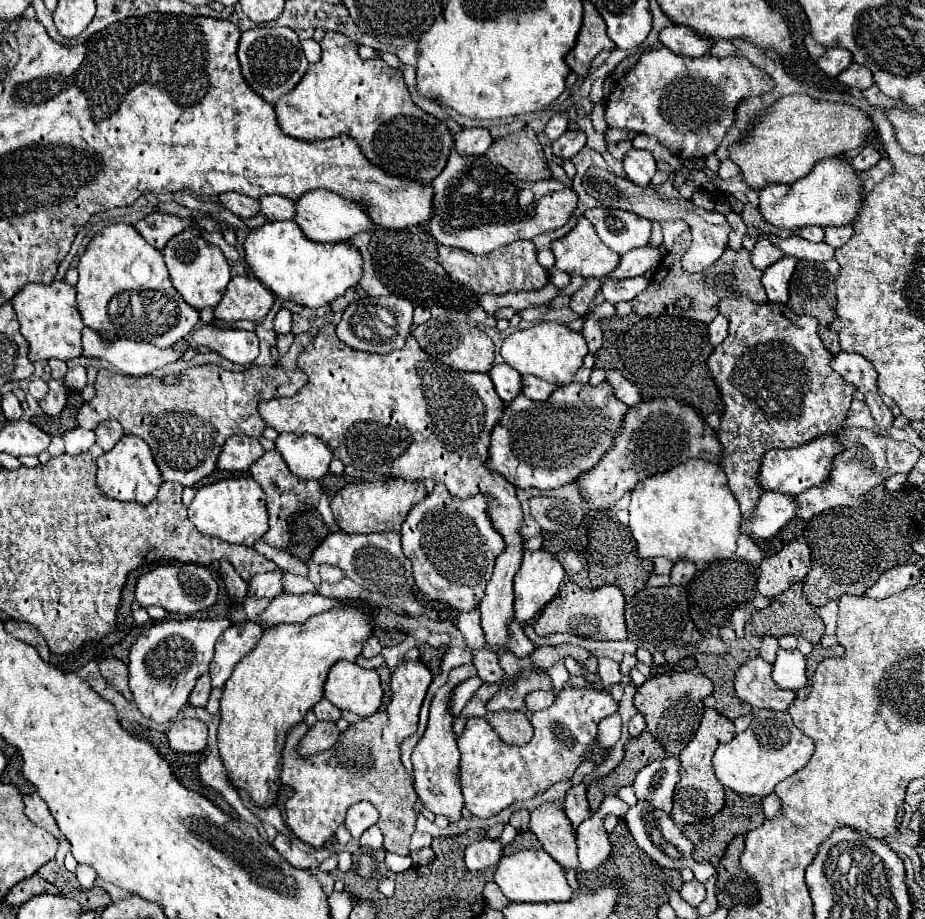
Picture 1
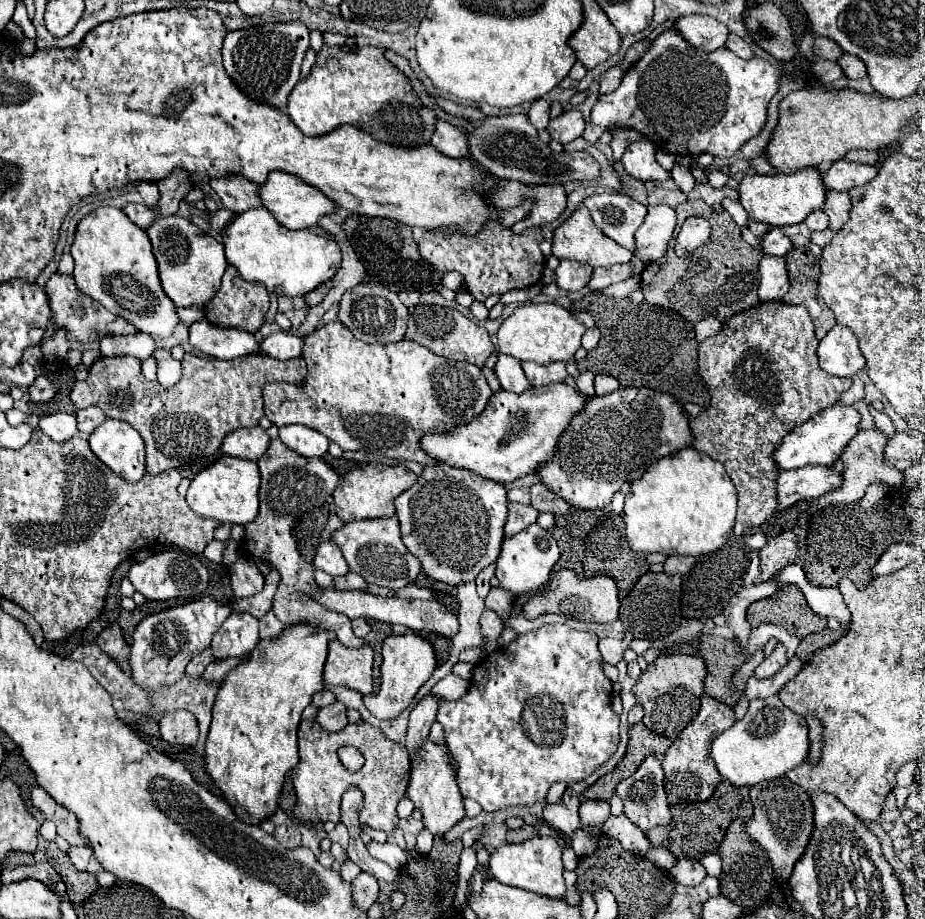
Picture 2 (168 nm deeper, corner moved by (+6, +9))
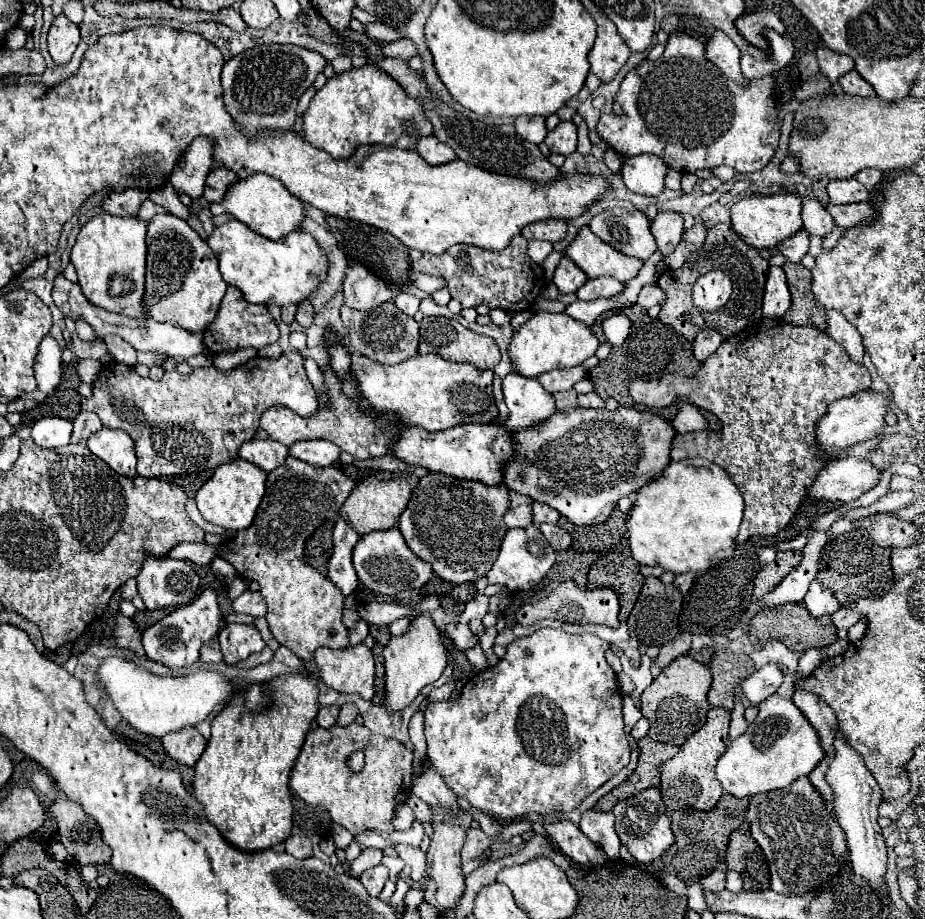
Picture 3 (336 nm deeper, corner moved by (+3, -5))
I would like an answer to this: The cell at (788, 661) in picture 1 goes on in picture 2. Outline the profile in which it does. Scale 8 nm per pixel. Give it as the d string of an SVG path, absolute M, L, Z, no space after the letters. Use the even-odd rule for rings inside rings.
M779 644L779 646L775 648L775 652L773 652L771 656L767 656L767 658L755 668L755 678L769 678L769 676L777 674L785 664L787 664L785 646Z

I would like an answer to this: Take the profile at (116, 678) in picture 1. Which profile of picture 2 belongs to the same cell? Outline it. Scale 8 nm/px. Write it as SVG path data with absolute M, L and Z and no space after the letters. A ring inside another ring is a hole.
M113 622L109 628L105 628L99 636L97 636L97 646L101 646L101 650L105 650L107 654L113 654L113 658L117 658L117 662L121 662L123 666L129 666L129 644L123 636L123 630L119 626L119 622Z

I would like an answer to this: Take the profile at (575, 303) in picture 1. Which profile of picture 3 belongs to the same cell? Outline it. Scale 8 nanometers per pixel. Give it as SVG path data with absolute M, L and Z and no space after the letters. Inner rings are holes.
M562 258L554 272L554 284L558 286L558 290L562 294L574 294L586 280L588 280L588 276L584 272L580 272L580 268L576 264L572 264L568 258Z

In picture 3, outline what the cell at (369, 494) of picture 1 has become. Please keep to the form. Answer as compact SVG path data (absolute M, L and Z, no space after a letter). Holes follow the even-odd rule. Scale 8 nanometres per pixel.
M378 472L374 476L368 476L362 482L358 482L356 488L350 492L344 506L340 508L340 516L348 520L348 524L352 526L354 532L358 532L358 536L364 536L374 530L394 528L416 484L418 484L418 478L410 472Z

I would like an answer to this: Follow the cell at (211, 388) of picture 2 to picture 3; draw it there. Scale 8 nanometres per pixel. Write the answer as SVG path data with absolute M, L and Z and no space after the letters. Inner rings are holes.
M284 352L278 360L252 358L250 362L226 372L216 366L196 368L190 374L180 374L174 370L166 372L160 382L138 376L136 370L126 364L110 362L100 370L98 380L92 386L92 396L80 400L82 410L98 414L104 426L124 430L132 436L138 456L136 470L144 478L214 470L220 464L234 460L238 456L238 448L254 438L264 410L276 404L284 404L300 416L312 416L318 410L316 392L306 378L302 356L298 352Z

